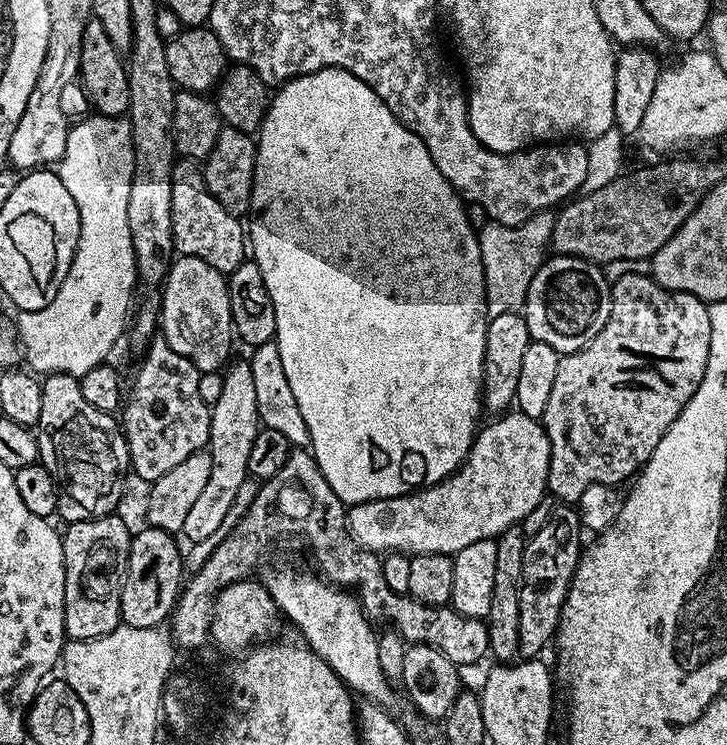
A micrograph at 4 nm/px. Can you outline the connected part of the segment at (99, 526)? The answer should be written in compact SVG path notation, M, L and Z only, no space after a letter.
M120 514L99 516L93 520L83 520L68 524L62 532L64 542L64 573L66 590L64 591L64 635L68 640L89 640L102 638L110 630L121 627L120 599L124 575L128 569L128 555L132 545L133 533L128 532L128 524Z

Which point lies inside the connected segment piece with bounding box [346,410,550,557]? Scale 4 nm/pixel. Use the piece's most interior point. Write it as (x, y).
(504, 478)

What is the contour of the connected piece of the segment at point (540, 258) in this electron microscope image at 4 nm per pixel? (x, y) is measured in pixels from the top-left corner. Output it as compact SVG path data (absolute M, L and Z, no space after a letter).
M551 211L536 212L518 226L489 222L485 228L479 229L489 317L520 312L523 309L530 282L540 265L544 263L552 243L555 221L556 217Z

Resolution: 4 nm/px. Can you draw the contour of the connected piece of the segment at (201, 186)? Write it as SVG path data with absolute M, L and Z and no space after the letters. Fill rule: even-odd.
M177 159L172 171L170 206L172 246L180 256L202 258L202 262L210 262L214 270L225 274L233 272L246 259L245 225L240 225L241 221L237 217L231 216L226 210L222 210L222 206L218 206L218 198L210 194L197 161Z

